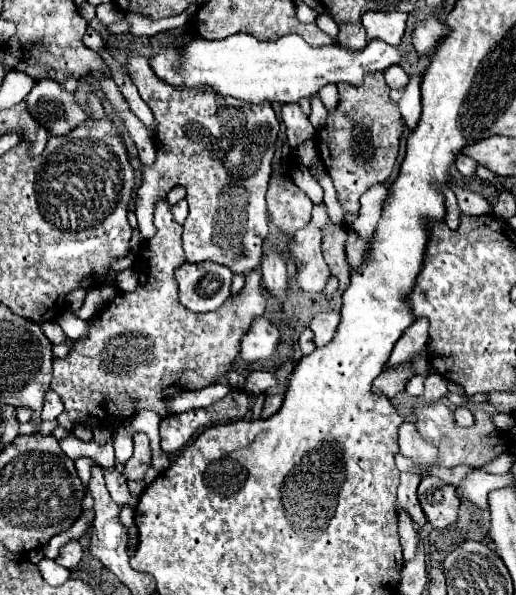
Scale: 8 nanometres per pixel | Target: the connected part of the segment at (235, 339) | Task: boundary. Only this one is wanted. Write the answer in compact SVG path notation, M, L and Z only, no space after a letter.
M166 196L160 198L160 200L156 202L156 208L154 208L154 224L156 224L158 232L156 232L156 236L154 236L150 242L144 242L144 244L142 244L140 254L136 256L136 262L134 262L134 270L138 272L138 282L140 282L138 288L136 288L134 292L130 292L130 294L120 292L120 294L114 298L114 302L112 302L110 306L106 306L106 310L98 312L98 314L90 320L90 332L88 332L88 336L86 336L84 340L76 342L74 348L70 350L70 354L68 354L66 358L56 358L56 360L54 360L52 390L60 394L64 406L66 406L64 414L58 416L58 422L60 422L60 426L64 426L64 428L68 428L68 430L72 430L72 428L78 424L78 420L84 418L84 416L94 416L102 426L112 424L112 422L116 422L116 420L120 422L122 418L124 418L124 420L130 418L134 410L124 402L124 400L128 400L128 398L134 398L134 400L138 402L138 410L158 410L160 414L166 414L166 404L164 404L164 400L166 400L168 396L172 396L172 394L176 394L176 392L182 392L182 390L198 390L198 388L210 386L214 378L224 376L224 374L232 368L232 362L234 362L234 358L236 358L238 352L240 352L240 340L242 340L242 336L248 332L252 320L254 320L254 318L260 318L260 316L264 314L266 300L268 300L270 294L268 294L268 290L262 286L264 282L262 282L262 272L260 272L260 270L252 270L252 272L246 276L244 288L242 288L236 296L230 296L230 298L228 298L218 310L214 310L214 312L202 312L202 314L198 314L198 312L192 312L192 310L188 310L188 308L184 308L184 306L180 304L180 300L178 300L178 296L176 296L176 282L174 282L172 272L174 272L176 266L180 266L182 262L186 262L186 258L184 258L184 252L182 252L182 240L180 240L180 236L182 236L182 226L178 226L178 222L174 222L174 216L172 216L170 206L172 206L172 204L168 202Z

